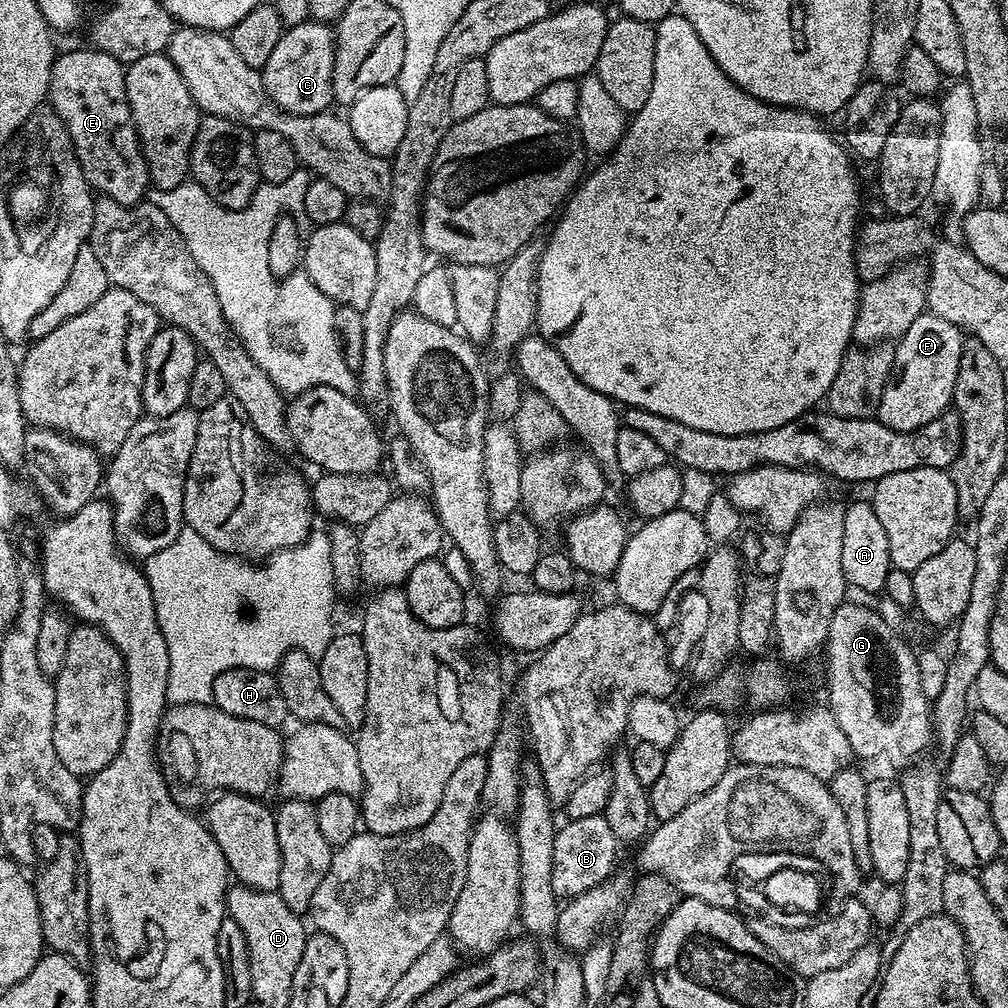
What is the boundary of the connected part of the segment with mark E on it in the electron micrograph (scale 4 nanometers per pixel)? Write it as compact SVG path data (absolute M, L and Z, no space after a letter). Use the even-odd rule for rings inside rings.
M87 47L61 56L59 53L53 59L46 100L58 118L62 118L93 193L114 198L119 204L139 204L149 191L150 181L126 98L126 68L110 54Z

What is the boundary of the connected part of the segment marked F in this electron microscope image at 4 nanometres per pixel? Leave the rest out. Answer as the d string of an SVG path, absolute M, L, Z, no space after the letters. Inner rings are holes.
M931 314L914 318L910 330L906 330L896 344L892 373L886 382L886 390L882 390L879 420L890 426L890 430L909 432L918 430L918 426L926 426L926 422L934 422L934 418L949 411L965 339L961 325L946 322L946 318Z

